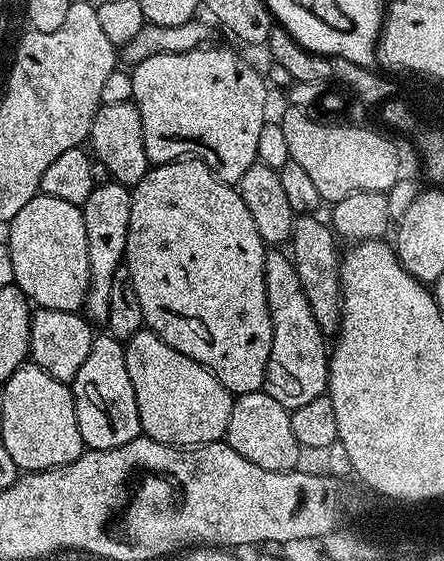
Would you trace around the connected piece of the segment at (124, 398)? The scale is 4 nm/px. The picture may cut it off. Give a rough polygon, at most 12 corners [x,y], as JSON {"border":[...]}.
{"border":[[96,333],[70,383],[88,450],[140,437],[124,343]]}

